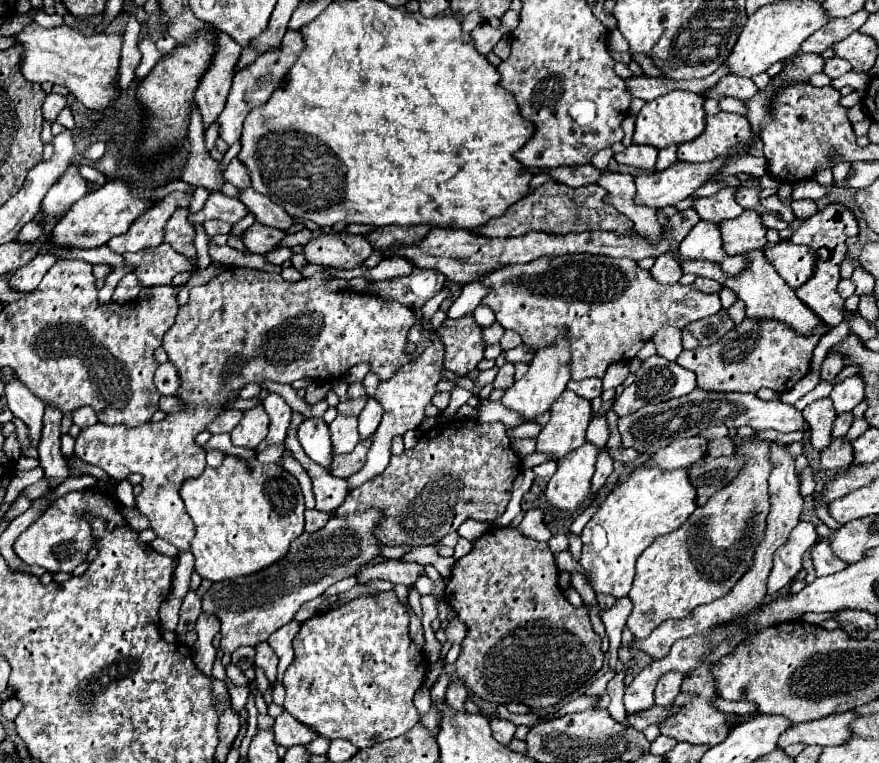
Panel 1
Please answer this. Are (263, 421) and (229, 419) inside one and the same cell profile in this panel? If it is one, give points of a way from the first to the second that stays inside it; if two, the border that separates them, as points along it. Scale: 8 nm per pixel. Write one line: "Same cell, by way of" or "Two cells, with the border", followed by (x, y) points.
Two cells, with the border (230, 433), (239, 425), (239, 422), (243, 419), (244, 411)

